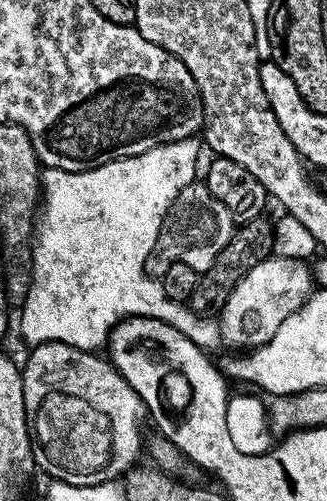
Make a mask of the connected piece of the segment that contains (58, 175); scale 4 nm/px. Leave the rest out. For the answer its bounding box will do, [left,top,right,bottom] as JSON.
[19,137,221,352]

